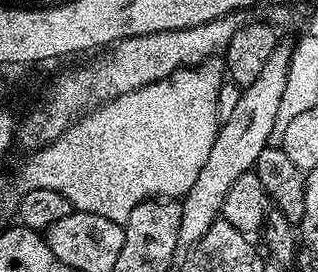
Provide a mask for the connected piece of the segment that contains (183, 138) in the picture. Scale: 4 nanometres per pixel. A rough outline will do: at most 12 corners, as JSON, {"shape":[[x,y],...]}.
{"shape":[[224,61],[66,128],[20,189],[127,221],[182,198],[219,133]]}

